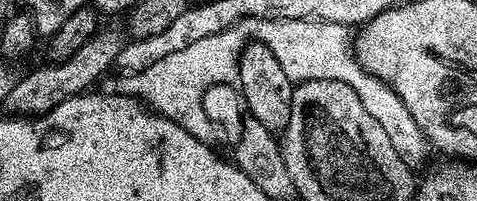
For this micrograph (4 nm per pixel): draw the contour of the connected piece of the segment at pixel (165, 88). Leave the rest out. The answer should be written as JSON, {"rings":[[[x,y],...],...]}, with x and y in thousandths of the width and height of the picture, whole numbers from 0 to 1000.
{"rings":[[[512,85],[451,174],[434,174],[434,194],[400,214],[400,234],[384,234],[384,254],[367,254],[367,274],[342,274],[333,313],[317,313],[296,353],[254,373],[262,383],[231,378],[226,458],[302,502],[323,562],[340,562],[350,592],[375,612],[375,632],[421,701],[444,706],[451,627],[442,592],[434,592],[434,552],[426,552],[426,473],[444,423],[486,423],[497,403],[497,299],[524,204],[568,234],[577,294],[593,313],[593,353],[602,353],[618,413],[652,393],[704,393],[711,413],[727,413],[727,433],[740,438],[744,473],[761,493],[761,532],[769,532],[771,562],[803,627],[803,652],[811,652],[822,721],[860,831],[887,816],[891,776],[904,761],[897,692],[887,652],[878,652],[878,612],[870,612],[870,592],[862,592],[862,552],[853,552],[853,512],[828,473],[820,428],[778,373],[748,308],[734,129],[711,114]]]}

